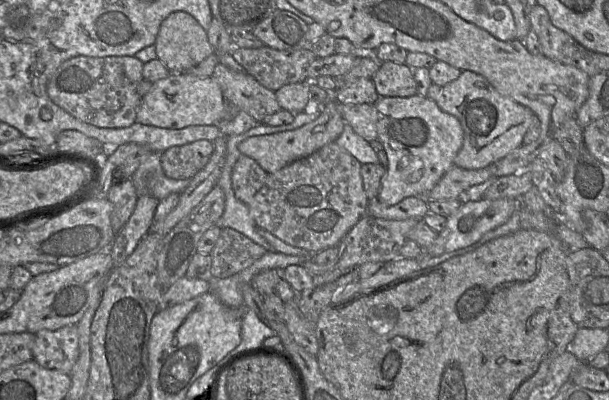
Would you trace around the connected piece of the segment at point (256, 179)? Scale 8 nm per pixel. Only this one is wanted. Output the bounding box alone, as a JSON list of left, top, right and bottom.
[231,154,268,205]

